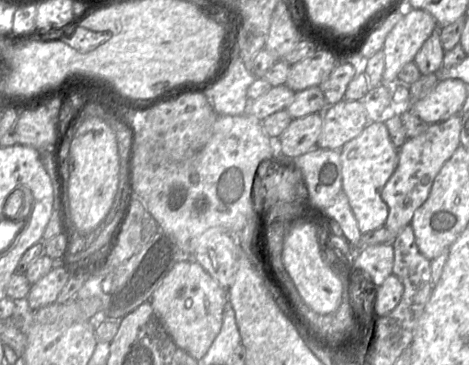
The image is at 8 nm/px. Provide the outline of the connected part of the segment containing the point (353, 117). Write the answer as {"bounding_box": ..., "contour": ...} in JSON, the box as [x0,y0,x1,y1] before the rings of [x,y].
{"bounding_box":[316,99,367,149],"contour":[[[344,99],[327,105],[316,146],[321,149],[341,149],[346,142],[357,137],[367,124],[367,113],[360,100]]]}

